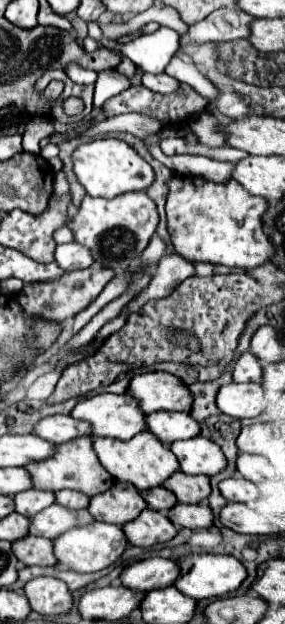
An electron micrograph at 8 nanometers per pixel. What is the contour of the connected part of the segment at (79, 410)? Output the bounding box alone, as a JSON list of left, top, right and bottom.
[72,393,146,441]

